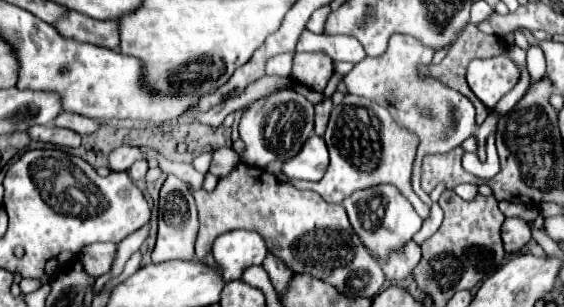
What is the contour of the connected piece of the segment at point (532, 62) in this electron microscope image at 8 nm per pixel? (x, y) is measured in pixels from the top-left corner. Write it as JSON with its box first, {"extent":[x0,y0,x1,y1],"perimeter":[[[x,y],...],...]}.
{"extent":[526,45,545,81],"perimeter":[[[531,45],[527,50],[526,56],[527,71],[535,81],[541,81],[545,75],[545,57],[543,49],[539,45]]]}

